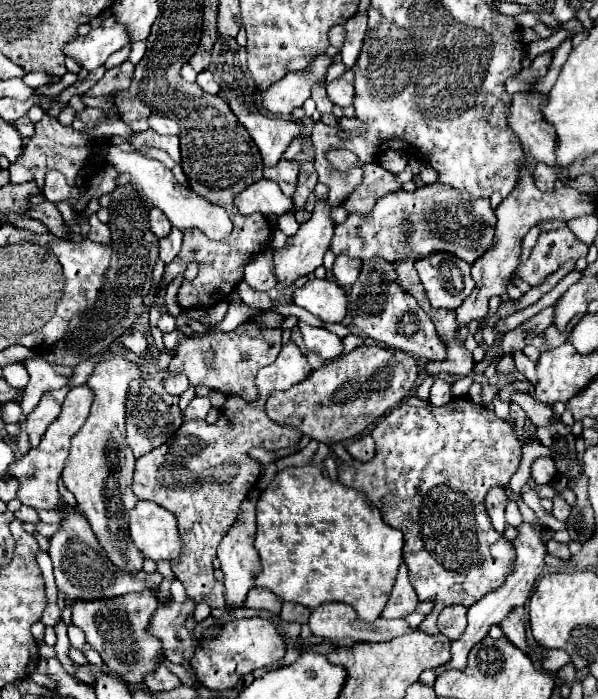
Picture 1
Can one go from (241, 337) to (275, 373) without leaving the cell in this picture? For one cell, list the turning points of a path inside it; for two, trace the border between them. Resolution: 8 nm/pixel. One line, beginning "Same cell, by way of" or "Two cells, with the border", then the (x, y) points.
Two cells, with the border (227, 397), (240, 395), (249, 401), (257, 400), (256, 374), (260, 371), (260, 368), (269, 366), (276, 361), (283, 345)

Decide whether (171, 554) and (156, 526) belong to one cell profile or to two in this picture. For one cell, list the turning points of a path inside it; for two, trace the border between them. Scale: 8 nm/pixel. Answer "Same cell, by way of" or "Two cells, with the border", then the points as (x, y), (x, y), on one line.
Same cell, by way of (168, 528)

